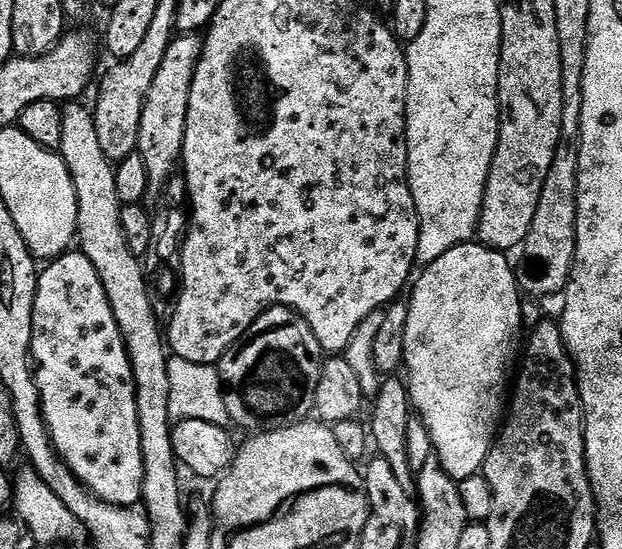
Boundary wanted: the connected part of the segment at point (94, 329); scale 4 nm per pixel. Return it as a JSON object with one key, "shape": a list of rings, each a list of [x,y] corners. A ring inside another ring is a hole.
{"shape":[[[67,252],[49,263],[47,270],[43,269],[38,276],[36,300],[32,308],[32,355],[36,367],[36,381],[39,399],[42,402],[42,416],[46,428],[59,456],[68,464],[74,477],[78,478],[96,497],[113,506],[136,506],[142,500],[142,481],[144,480],[144,456],[140,452],[140,416],[136,412],[136,388],[132,368],[128,360],[126,345],[122,339],[120,328],[116,324],[116,316],[112,316],[112,304],[108,304],[108,296],[104,292],[104,284],[100,284],[100,276],[96,276],[96,268],[92,268],[92,260],[81,252]]]}

